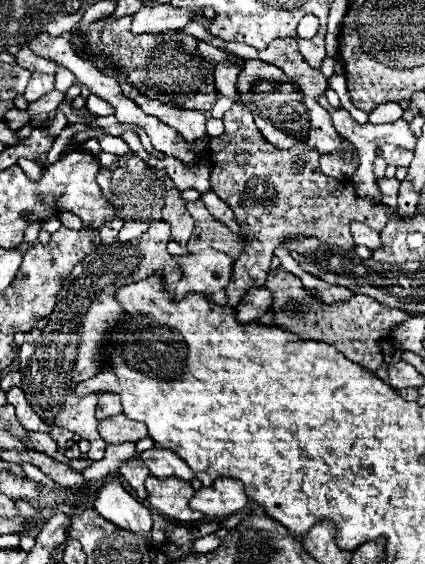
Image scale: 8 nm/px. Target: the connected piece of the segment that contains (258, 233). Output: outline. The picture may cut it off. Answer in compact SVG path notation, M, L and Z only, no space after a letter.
M234 104L226 114L224 114L224 134L210 138L208 144L208 158L212 164L212 190L234 210L236 220L242 226L242 232L246 236L246 248L240 254L240 258L234 262L232 270L232 280L228 290L220 290L212 296L210 300L216 300L216 304L228 304L236 306L240 298L250 290L250 288L260 288L264 286L264 278L270 272L270 256L278 248L278 244L296 238L296 236L314 236L314 238L324 238L324 244L340 246L340 248L352 248L354 240L350 234L350 224L362 222L368 224L372 230L380 232L386 222L388 222L388 212L386 204L374 206L362 198L356 196L354 186L350 180L336 180L330 176L324 176L318 168L318 158L320 154L312 148L292 148L292 150L280 150L272 146L262 132L256 128L252 112L244 104Z

